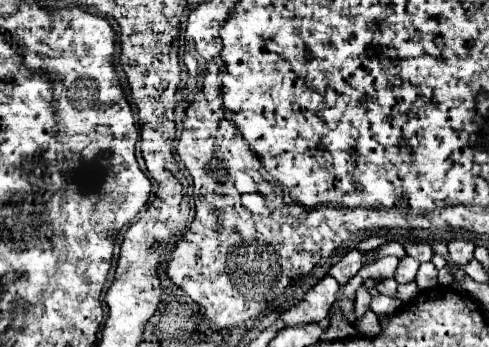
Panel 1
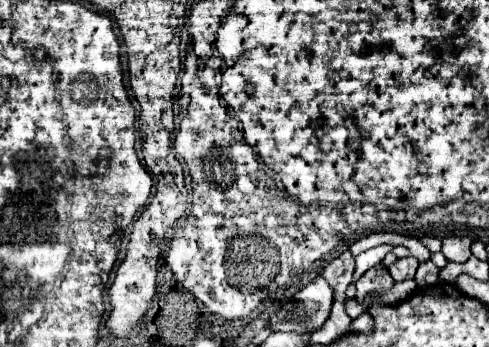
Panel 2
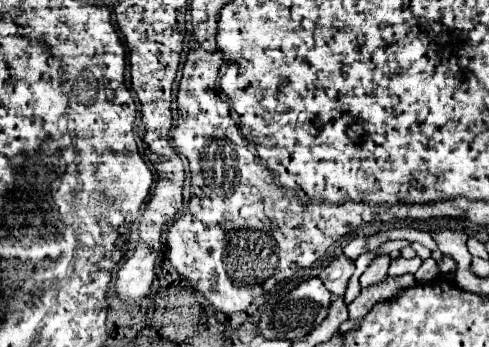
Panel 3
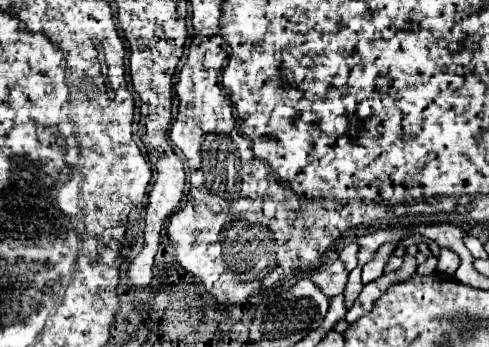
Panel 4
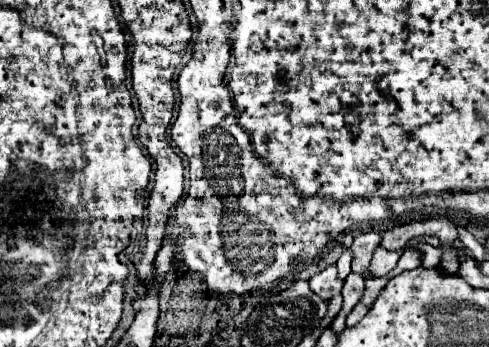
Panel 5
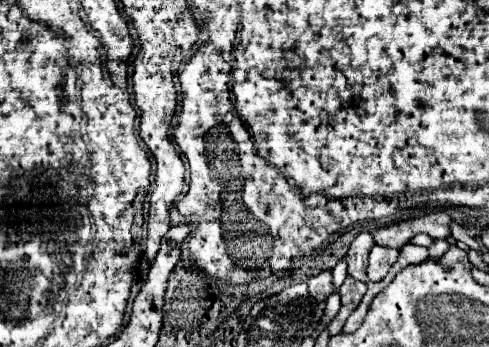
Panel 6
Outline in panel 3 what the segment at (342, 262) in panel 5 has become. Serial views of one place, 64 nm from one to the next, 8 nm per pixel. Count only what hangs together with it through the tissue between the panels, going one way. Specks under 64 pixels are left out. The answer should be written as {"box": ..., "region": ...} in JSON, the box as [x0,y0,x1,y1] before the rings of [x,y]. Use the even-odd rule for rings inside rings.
{"box":[344,238,366,260],"region":[[[354,238],[346,248],[344,248],[344,254],[350,258],[350,260],[356,260],[364,250],[366,250],[366,238]]]}

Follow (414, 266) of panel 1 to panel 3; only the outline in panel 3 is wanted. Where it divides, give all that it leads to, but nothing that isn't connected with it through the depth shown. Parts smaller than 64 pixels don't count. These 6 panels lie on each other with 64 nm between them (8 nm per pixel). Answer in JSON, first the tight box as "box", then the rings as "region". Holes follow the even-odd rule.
{"box":[388,258,422,278],"region":[[[396,258],[396,260],[392,260],[392,264],[390,264],[388,276],[396,278],[396,276],[402,276],[402,274],[416,274],[416,270],[420,268],[420,264],[422,264],[420,258],[412,258],[412,260]]]}

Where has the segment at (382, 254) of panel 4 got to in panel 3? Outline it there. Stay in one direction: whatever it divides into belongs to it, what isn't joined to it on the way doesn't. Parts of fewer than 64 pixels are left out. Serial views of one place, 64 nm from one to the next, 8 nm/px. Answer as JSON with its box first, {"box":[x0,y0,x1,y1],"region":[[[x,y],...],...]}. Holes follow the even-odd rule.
{"box":[360,254,390,288],"region":[[[384,254],[384,256],[378,256],[372,260],[372,264],[366,268],[366,272],[360,276],[360,286],[362,288],[370,288],[374,284],[380,284],[388,278],[388,264],[390,264],[390,258]]]}

